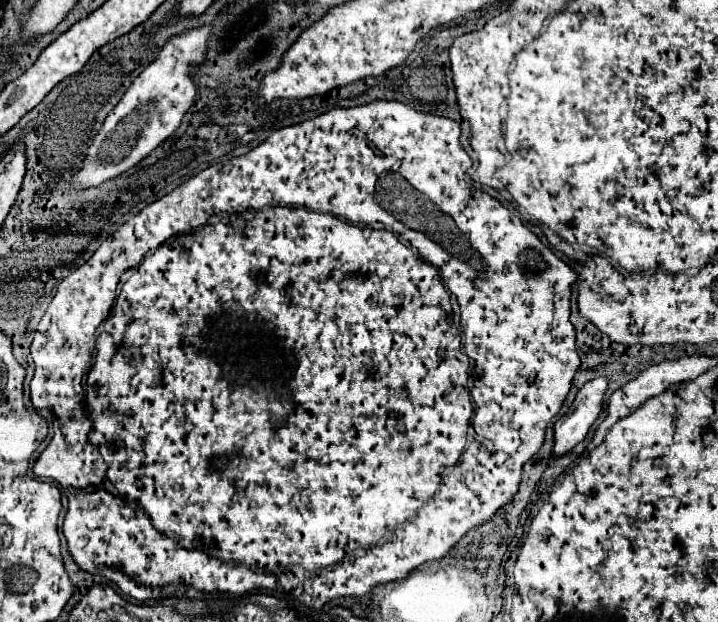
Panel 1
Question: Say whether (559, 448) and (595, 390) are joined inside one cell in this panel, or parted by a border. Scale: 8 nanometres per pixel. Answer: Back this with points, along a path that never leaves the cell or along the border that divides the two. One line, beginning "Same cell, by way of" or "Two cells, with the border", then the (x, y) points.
Same cell, by way of (566, 431), (586, 411)

